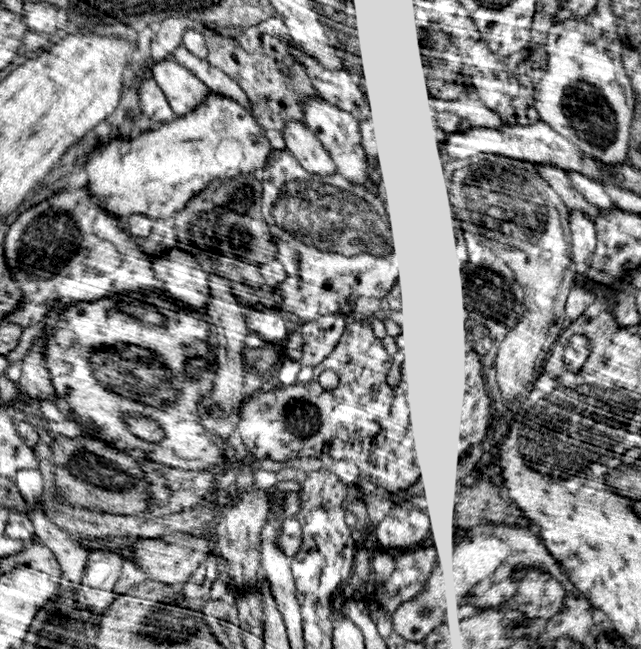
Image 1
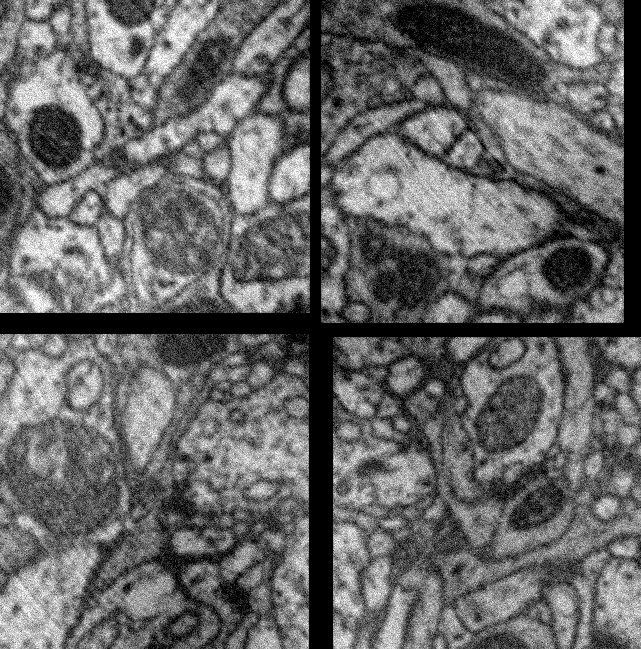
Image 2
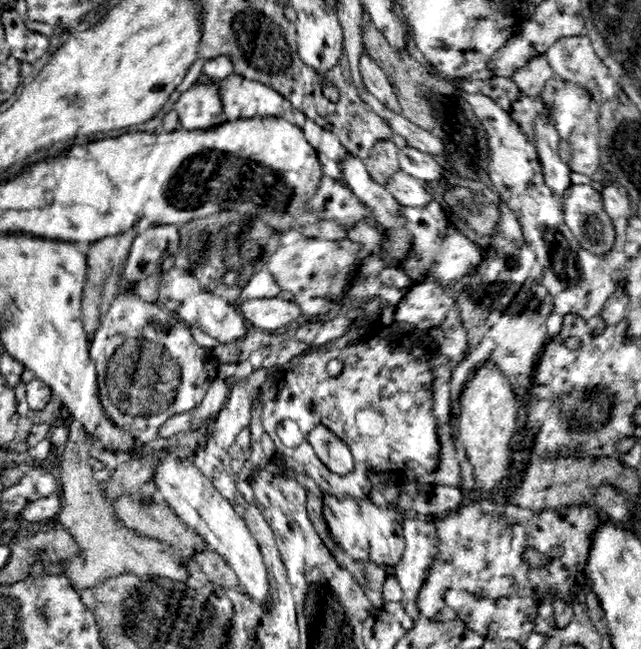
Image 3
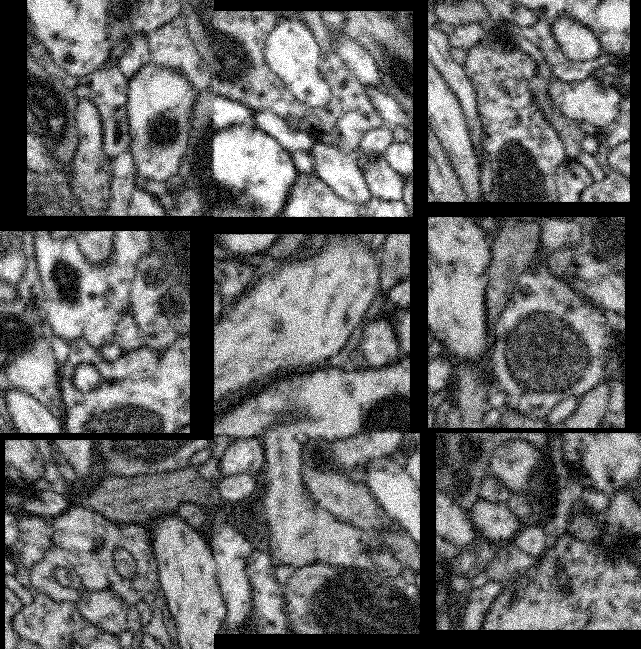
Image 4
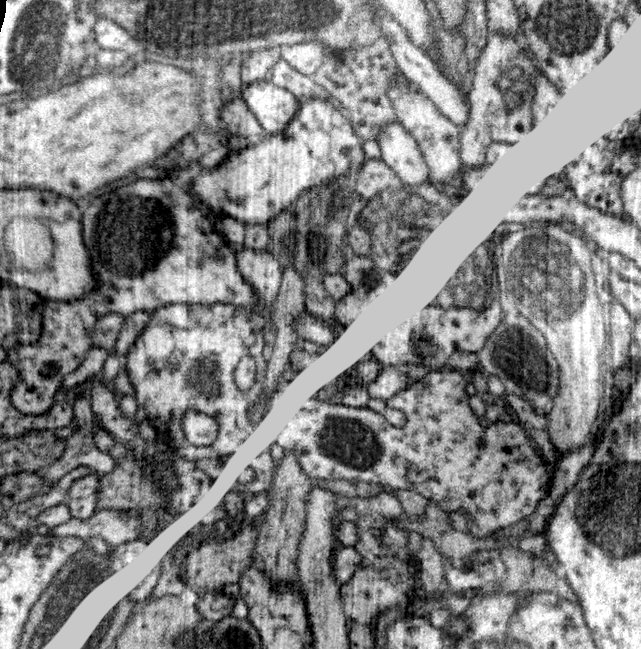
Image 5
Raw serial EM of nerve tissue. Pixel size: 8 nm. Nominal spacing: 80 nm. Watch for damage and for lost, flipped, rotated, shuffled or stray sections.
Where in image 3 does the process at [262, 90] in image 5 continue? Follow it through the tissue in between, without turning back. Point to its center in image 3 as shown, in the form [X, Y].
[241, 99]

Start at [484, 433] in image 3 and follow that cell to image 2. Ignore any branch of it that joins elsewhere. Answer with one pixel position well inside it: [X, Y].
[151, 403]

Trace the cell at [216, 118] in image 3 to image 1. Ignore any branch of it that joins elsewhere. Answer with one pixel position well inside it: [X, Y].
[153, 101]

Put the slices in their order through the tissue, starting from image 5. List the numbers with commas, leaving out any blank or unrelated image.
5, 1, 2, 4, 3

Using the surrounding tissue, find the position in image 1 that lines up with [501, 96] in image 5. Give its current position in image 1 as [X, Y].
[442, 65]

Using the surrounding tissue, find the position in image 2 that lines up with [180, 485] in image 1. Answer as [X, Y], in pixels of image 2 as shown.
[482, 525]

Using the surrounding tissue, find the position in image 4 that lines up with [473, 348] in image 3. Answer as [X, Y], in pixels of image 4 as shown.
[5, 388]

